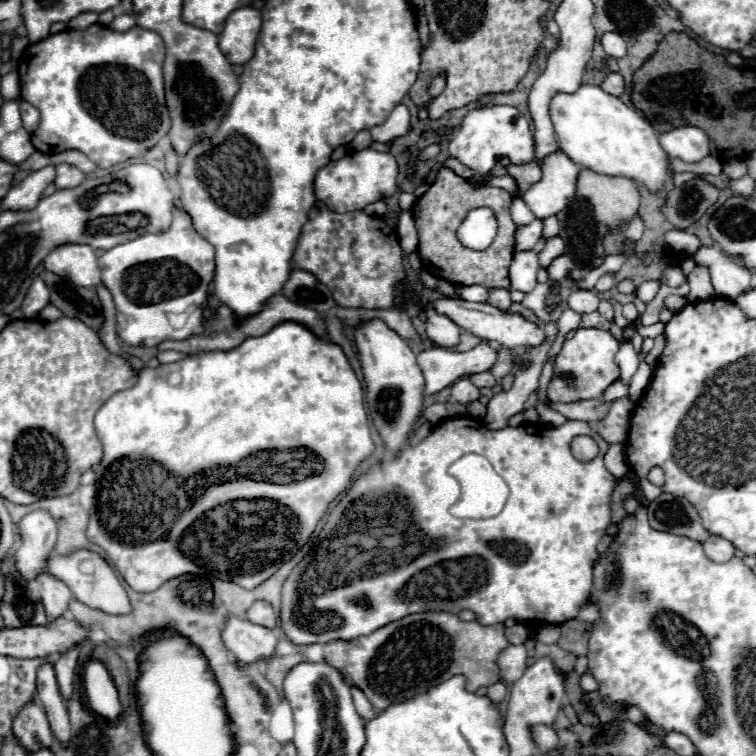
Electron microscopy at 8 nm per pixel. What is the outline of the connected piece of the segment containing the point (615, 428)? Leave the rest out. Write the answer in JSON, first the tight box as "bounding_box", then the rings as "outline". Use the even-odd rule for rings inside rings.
{"bounding_box":[599,396,635,444],"outline":[[[629,396],[611,402],[609,414],[599,422],[599,434],[607,444],[621,444],[627,440],[633,408],[635,402]]]}

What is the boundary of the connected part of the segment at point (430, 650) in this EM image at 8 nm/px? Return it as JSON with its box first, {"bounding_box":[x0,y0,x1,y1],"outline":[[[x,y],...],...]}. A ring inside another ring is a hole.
{"bounding_box":[325,612,509,712],"outline":[[[423,612],[405,616],[355,640],[325,644],[325,662],[343,676],[349,688],[357,686],[369,698],[373,708],[383,712],[391,704],[429,692],[433,686],[457,674],[467,678],[471,684],[471,688],[467,688],[469,692],[499,682],[495,660],[509,644],[503,630],[503,624],[483,626],[477,620],[463,622],[447,612]]]}

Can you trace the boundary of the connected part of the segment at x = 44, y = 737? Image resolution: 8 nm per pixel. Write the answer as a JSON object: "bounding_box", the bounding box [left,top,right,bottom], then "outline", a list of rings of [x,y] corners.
{"bounding_box":[13,700,55,750],"outline":[[[37,700],[27,702],[17,712],[17,716],[13,720],[13,734],[17,736],[21,746],[27,750],[41,748],[41,744],[45,744],[45,748],[51,748],[51,744],[55,740],[53,732],[49,728],[47,714]]]}

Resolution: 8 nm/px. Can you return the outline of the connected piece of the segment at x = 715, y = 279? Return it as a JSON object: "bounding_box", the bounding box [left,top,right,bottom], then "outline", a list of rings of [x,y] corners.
{"bounding_box":[695,246,751,300],"outline":[[[701,246],[695,252],[695,260],[697,260],[697,264],[709,266],[711,282],[713,282],[719,298],[735,300],[739,294],[749,290],[751,270],[747,270],[745,266],[741,266],[733,260],[727,260],[727,256],[719,248]]]}

